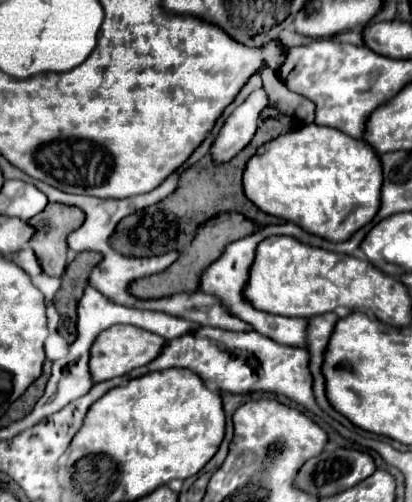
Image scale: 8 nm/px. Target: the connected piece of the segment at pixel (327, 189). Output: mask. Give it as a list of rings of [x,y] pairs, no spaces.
[[[305,124],[299,130],[277,136],[263,144],[247,162],[243,170],[245,196],[265,214],[299,224],[309,234],[329,242],[345,242],[355,230],[369,224],[379,208],[381,192],[381,164],[379,156],[361,140],[345,136],[335,128]]]

